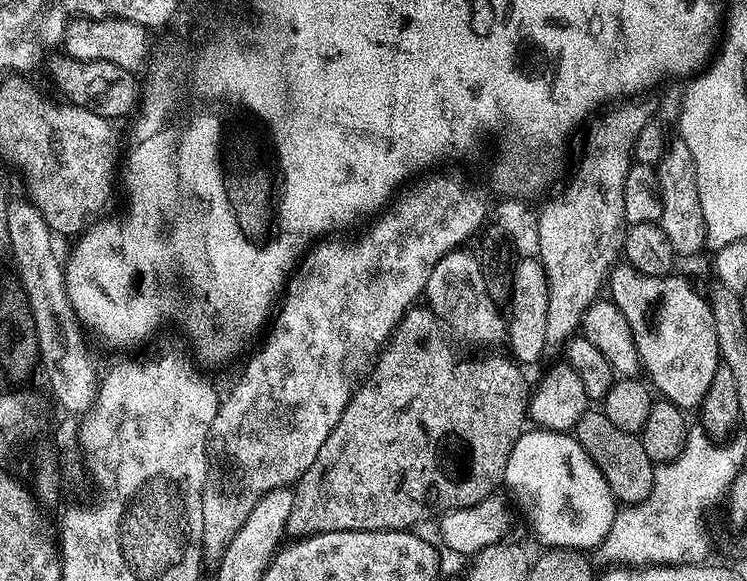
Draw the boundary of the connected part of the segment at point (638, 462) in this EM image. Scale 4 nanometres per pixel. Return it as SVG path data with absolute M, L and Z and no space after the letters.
M589 408L579 418L575 427L572 429L573 435L577 441L582 445L587 454L593 462L601 470L603 476L606 478L615 497L624 504L640 503L648 496L649 490L652 489L652 470L653 462L648 459L646 450L643 449L639 437L635 433L619 430L610 418L606 418L601 409Z

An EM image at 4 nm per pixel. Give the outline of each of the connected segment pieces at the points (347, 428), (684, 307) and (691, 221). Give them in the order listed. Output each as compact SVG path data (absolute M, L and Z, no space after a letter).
M413 306L405 311L376 369L357 392L355 389L351 393L338 426L322 442L322 450L318 450L310 470L296 481L294 506L290 506L286 529L289 537L305 538L317 532L412 530L424 512L435 517L453 508L469 508L504 484L507 459L526 431L529 419L530 384L528 388L525 369L507 355L456 364L455 354L443 344L443 335L442 325L431 308Z
M627 262L617 263L610 273L610 299L626 314L651 387L671 404L696 410L710 388L716 368L722 363L720 347L714 334L711 303L695 292L691 279L683 280L676 275L644 276Z
M683 142L669 147L656 168L656 177L660 183L662 198L662 218L660 228L670 238L670 246L677 257L696 256L706 248L706 222L702 218L702 202L698 202L698 174L694 166L694 154Z

